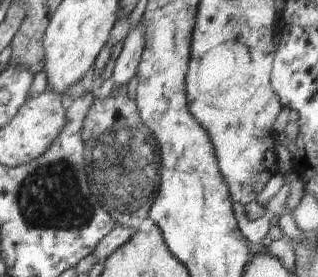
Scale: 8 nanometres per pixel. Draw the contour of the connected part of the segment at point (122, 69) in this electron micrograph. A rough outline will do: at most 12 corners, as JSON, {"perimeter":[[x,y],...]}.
{"perimeter":[[141,21],[129,31],[112,72],[113,89],[136,75],[144,47]]}

